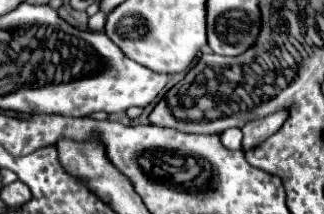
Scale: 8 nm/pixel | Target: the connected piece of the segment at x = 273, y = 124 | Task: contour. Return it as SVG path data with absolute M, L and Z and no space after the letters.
M283 108L283 110L277 110L265 118L259 118L259 120L253 120L253 122L247 122L243 128L243 140L242 150L248 151L249 148L255 148L257 144L261 144L263 140L267 140L271 134L275 134L283 122L287 120L289 116L289 110Z

